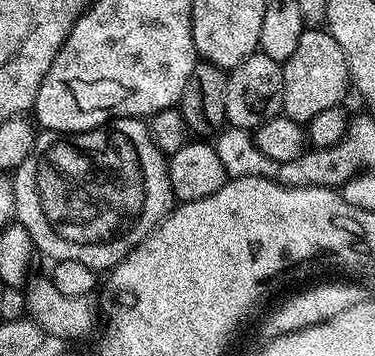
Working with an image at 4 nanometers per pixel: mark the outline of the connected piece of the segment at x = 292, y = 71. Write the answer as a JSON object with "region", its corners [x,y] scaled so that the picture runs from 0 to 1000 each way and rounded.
{"region":[[[819,81],[797,104],[787,149],[755,180],[755,323],[805,351],[821,346],[861,306],[883,306],[912,287],[920,253],[933,253],[925,160],[904,138],[904,115],[872,81]]]}

